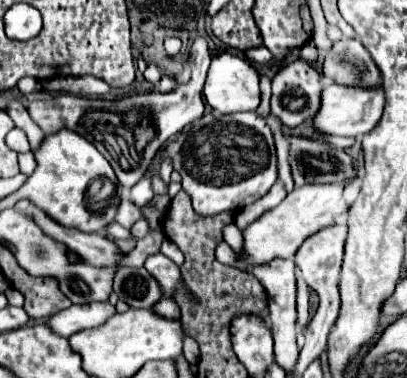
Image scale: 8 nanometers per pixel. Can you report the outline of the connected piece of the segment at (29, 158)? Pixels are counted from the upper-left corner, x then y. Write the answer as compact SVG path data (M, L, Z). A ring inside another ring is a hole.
M32 151L18 155L20 172L30 176L35 168L36 162Z

